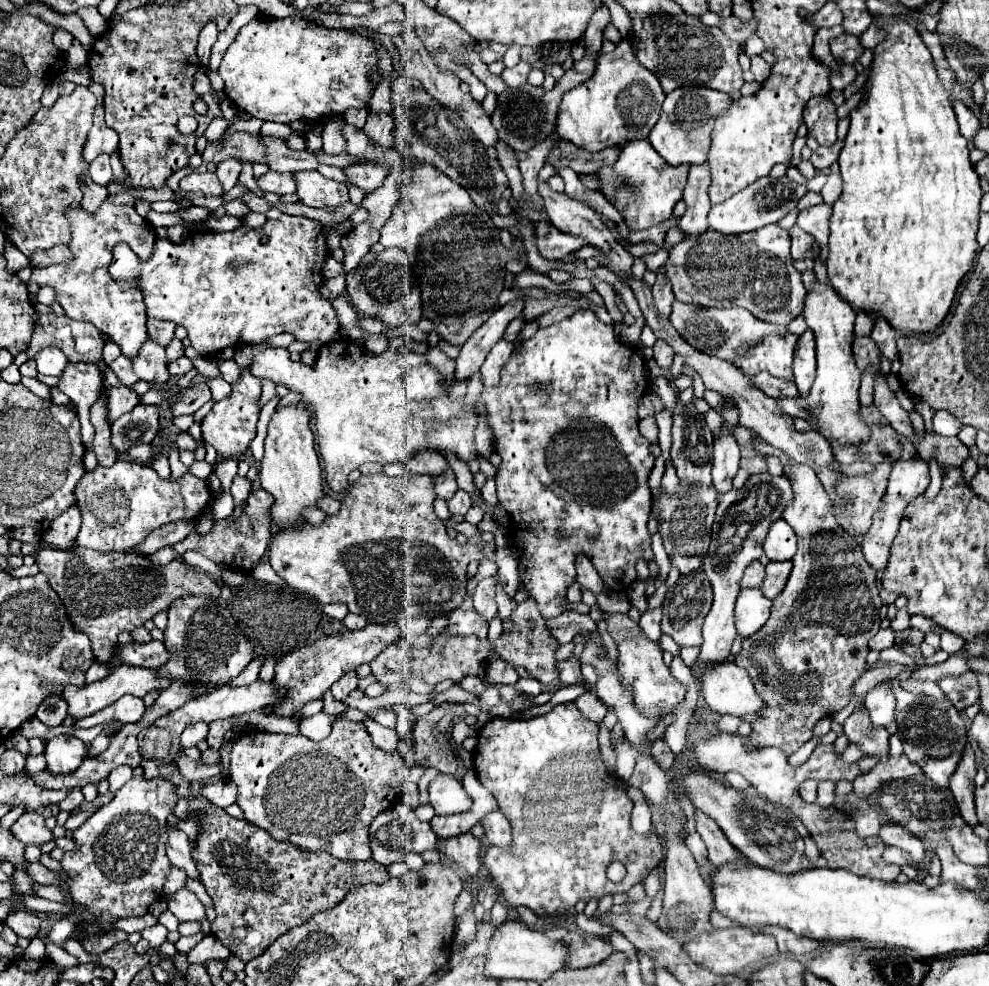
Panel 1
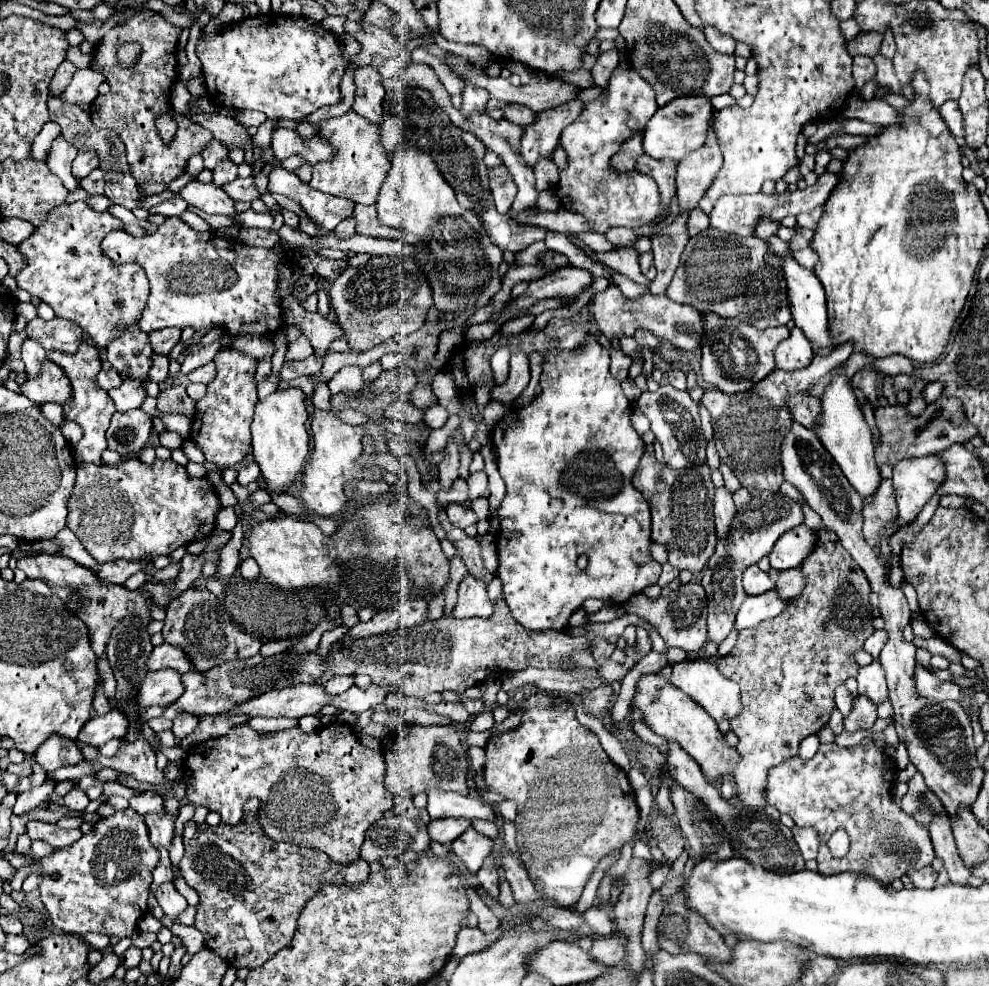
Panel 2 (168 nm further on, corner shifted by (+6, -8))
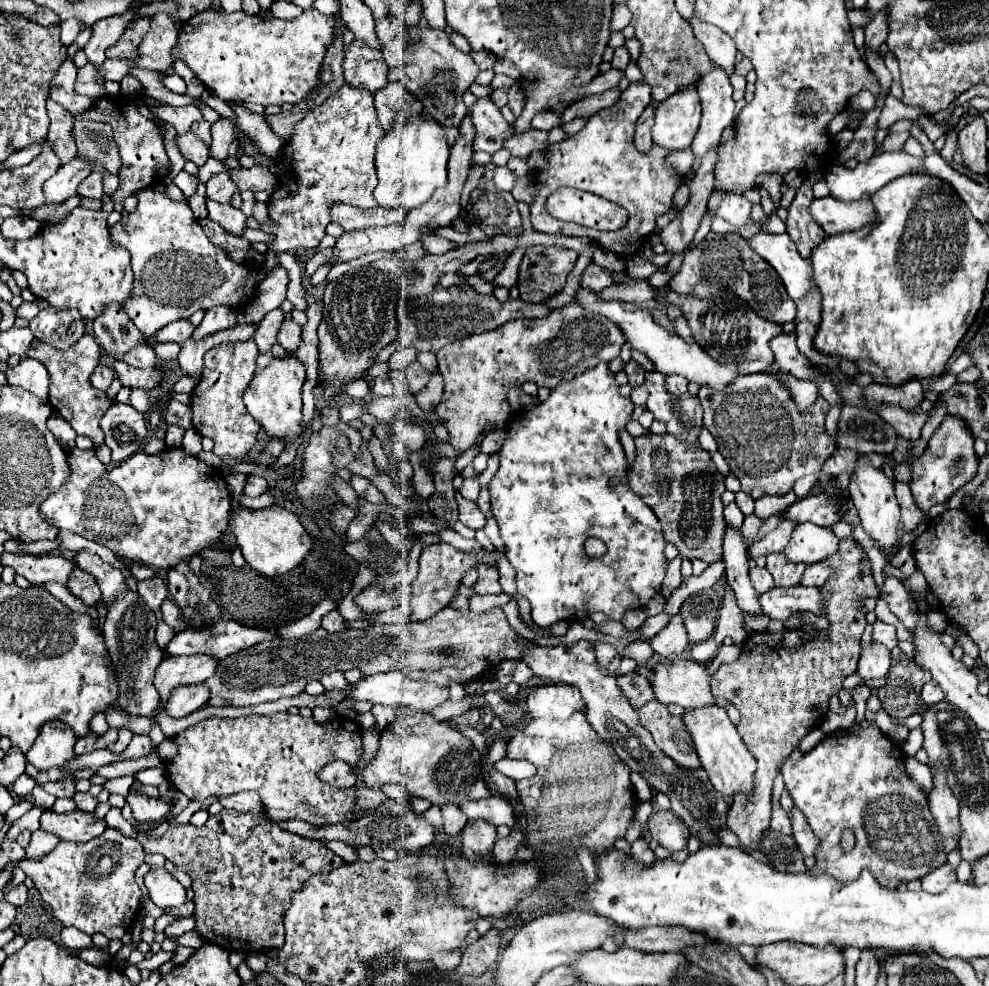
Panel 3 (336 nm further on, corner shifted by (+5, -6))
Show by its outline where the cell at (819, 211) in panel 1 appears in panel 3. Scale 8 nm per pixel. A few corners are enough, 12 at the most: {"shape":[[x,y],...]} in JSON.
{"shape":[[868,197],[814,199],[812,217],[826,235],[856,231],[876,219]]}

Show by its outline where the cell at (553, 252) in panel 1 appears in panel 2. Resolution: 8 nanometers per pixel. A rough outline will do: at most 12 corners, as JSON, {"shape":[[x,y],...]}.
{"shape":[[535,241],[515,253],[517,265],[537,265],[547,247]]}

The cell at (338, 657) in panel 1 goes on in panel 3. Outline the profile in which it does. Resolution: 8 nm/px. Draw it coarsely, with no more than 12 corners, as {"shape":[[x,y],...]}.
{"shape":[[426,545],[412,591],[412,621],[444,609],[480,559]]}

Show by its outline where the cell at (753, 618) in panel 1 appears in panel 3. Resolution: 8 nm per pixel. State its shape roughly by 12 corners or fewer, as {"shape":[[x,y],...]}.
{"shape":[[774,587],[760,595],[770,619],[798,611],[824,617],[820,587]]}

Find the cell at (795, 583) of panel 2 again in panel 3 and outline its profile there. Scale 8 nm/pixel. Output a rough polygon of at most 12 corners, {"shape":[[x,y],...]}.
{"shape":[[826,561],[808,565],[802,577],[806,587],[822,587],[832,575]]}

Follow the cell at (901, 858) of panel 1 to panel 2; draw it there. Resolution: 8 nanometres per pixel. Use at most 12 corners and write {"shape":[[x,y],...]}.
{"shape":[[931,867],[907,871],[915,887],[931,889],[937,873]]}

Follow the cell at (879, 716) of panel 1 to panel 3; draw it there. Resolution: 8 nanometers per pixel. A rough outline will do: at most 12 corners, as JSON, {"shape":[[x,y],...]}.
{"shape":[[876,643],[862,649],[858,675],[864,681],[885,677],[890,653]]}

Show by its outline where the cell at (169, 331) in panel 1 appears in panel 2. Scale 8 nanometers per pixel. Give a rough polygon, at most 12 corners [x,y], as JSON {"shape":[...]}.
{"shape":[[171,327],[149,335],[157,355],[169,355],[181,331]]}

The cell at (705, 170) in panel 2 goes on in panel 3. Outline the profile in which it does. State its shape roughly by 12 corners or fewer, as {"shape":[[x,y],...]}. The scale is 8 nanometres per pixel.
{"shape":[[720,67],[696,83],[702,123],[692,151],[702,159],[734,123],[730,79]]}

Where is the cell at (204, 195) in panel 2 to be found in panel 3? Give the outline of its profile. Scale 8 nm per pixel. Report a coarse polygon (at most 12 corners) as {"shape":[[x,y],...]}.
{"shape":[[208,201],[208,217],[224,231],[248,229],[246,215],[228,203]]}

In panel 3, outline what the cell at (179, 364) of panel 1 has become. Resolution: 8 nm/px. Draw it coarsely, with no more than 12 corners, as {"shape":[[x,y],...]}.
{"shape":[[138,345],[122,359],[142,369],[158,365],[150,345]]}

